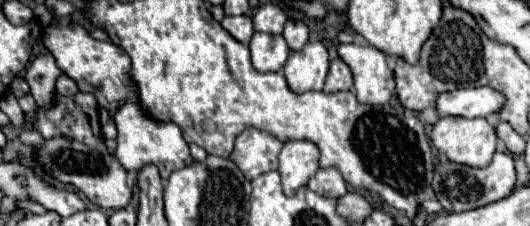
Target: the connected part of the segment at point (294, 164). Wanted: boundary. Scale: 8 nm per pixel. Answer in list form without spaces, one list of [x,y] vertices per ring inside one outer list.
[[[292,140],[284,144],[280,152],[278,172],[282,176],[282,188],[286,196],[292,196],[298,188],[308,184],[308,180],[320,168],[318,158],[318,146],[308,140]]]

